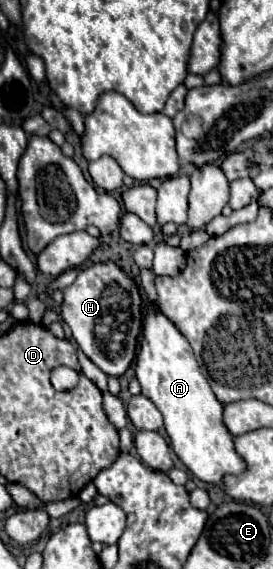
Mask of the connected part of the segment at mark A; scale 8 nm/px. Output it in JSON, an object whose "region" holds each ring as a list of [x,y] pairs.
{"region":[[[147,307],[147,317],[145,317],[143,325],[145,325],[145,333],[141,339],[139,353],[137,353],[135,373],[137,373],[137,381],[141,383],[141,393],[155,403],[155,407],[161,411],[161,415],[165,419],[165,431],[171,439],[173,451],[183,461],[183,465],[203,483],[221,485],[225,475],[241,475],[247,469],[247,465],[245,465],[243,457],[235,451],[235,445],[233,445],[235,437],[225,429],[223,403],[217,401],[211,385],[203,377],[189,341],[177,331],[177,327],[163,313],[155,315],[151,311],[151,307]]]}

